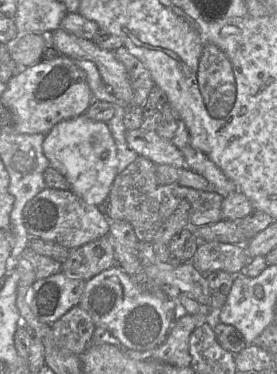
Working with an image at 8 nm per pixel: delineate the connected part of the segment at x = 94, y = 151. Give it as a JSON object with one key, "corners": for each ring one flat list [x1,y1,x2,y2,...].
{"corners":[[85,114,63,120,47,133,43,143,43,152,50,162,50,167,56,169,67,179,70,190,87,204,103,208,117,176,118,165,116,144,106,122,91,120]]}

